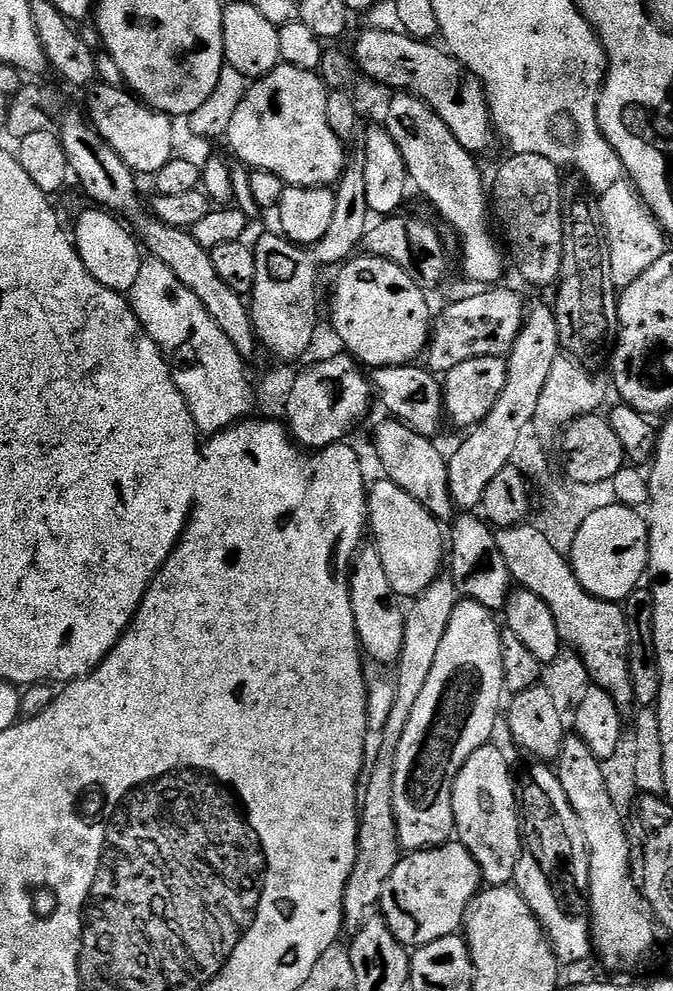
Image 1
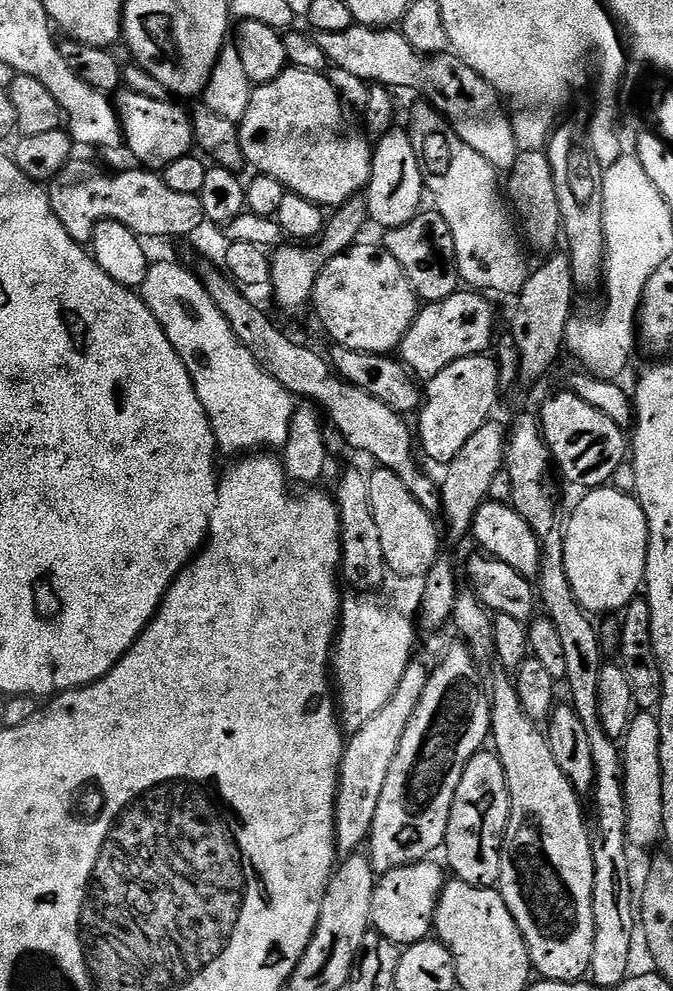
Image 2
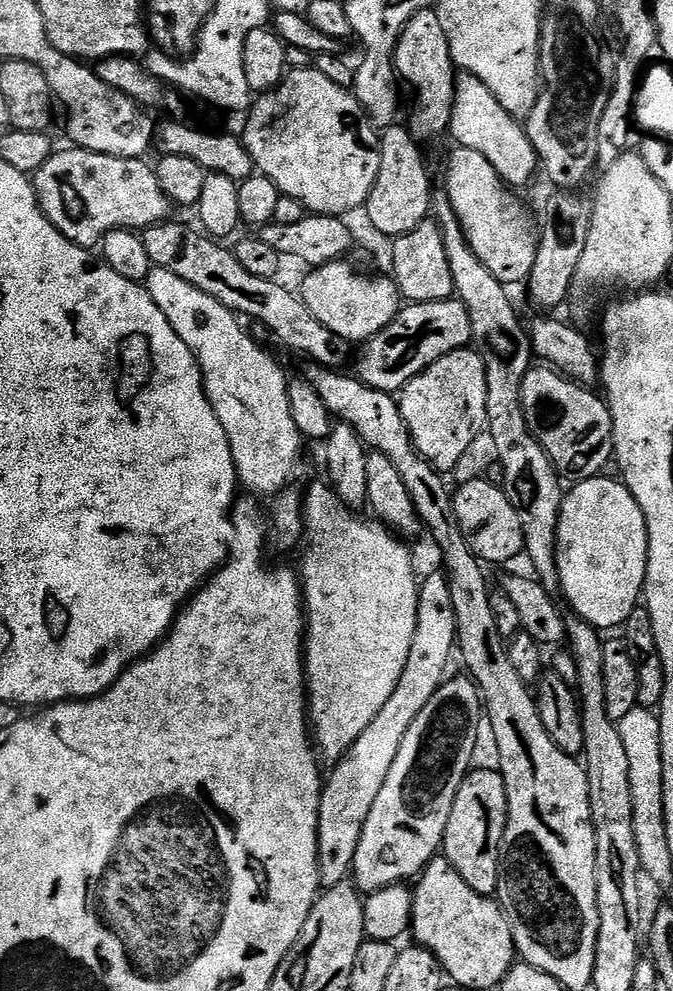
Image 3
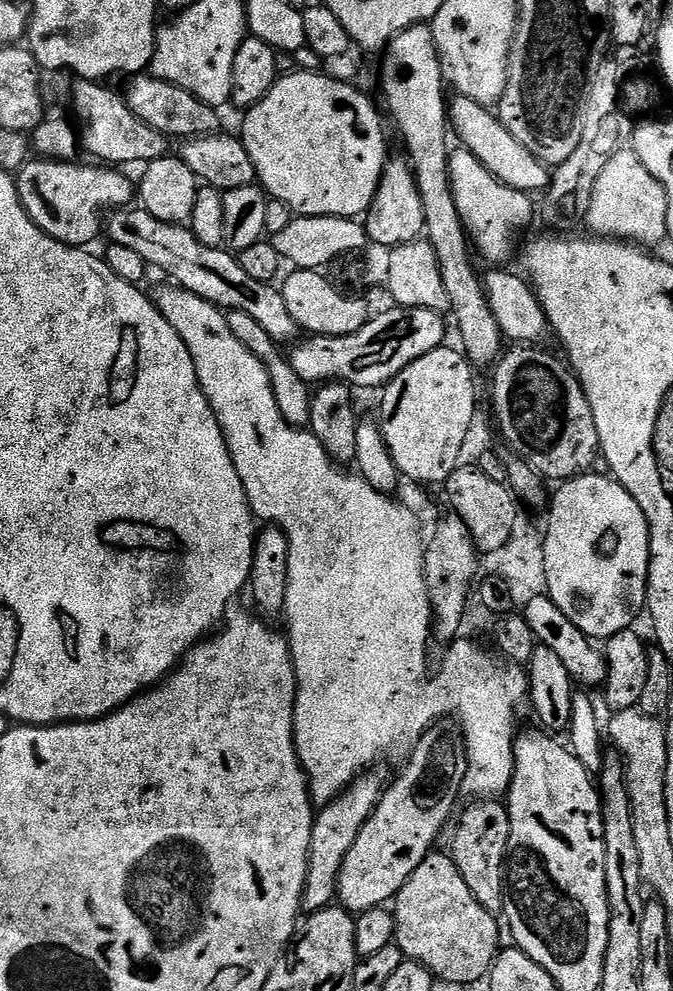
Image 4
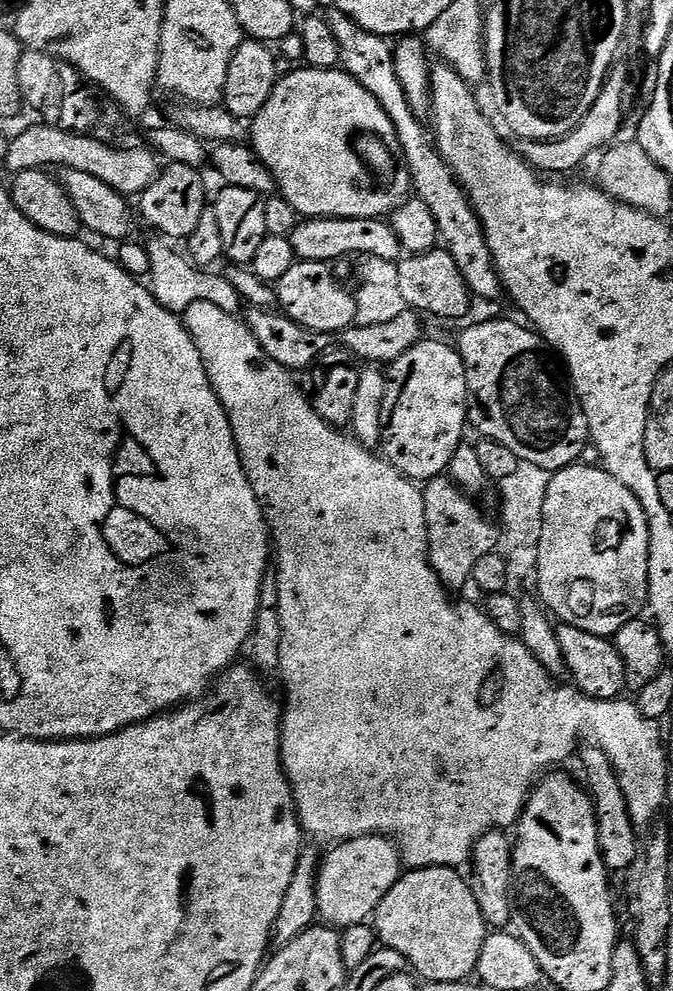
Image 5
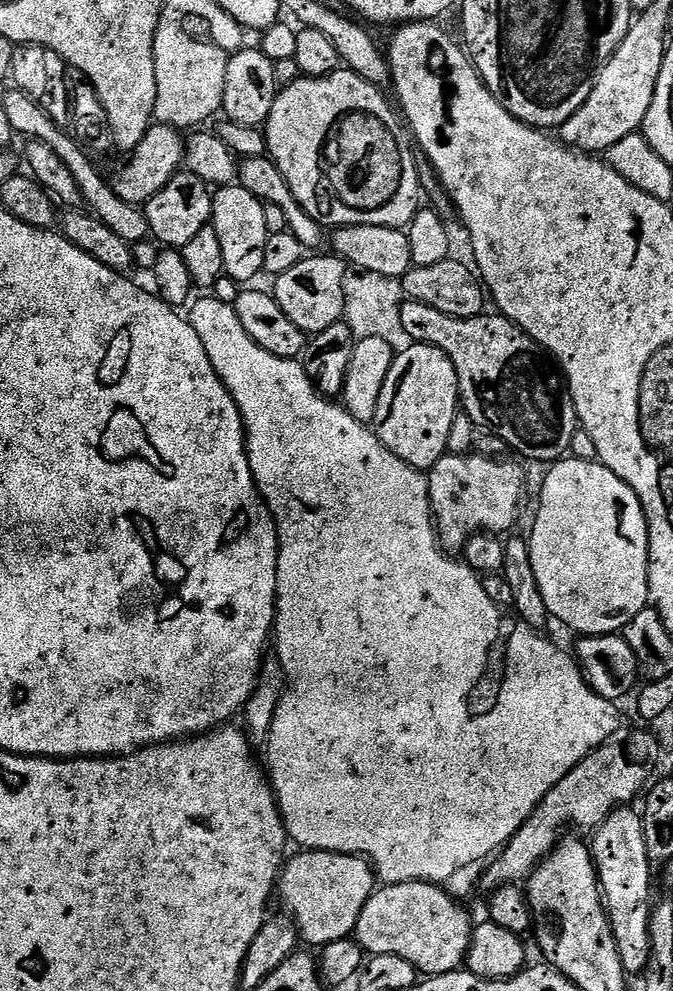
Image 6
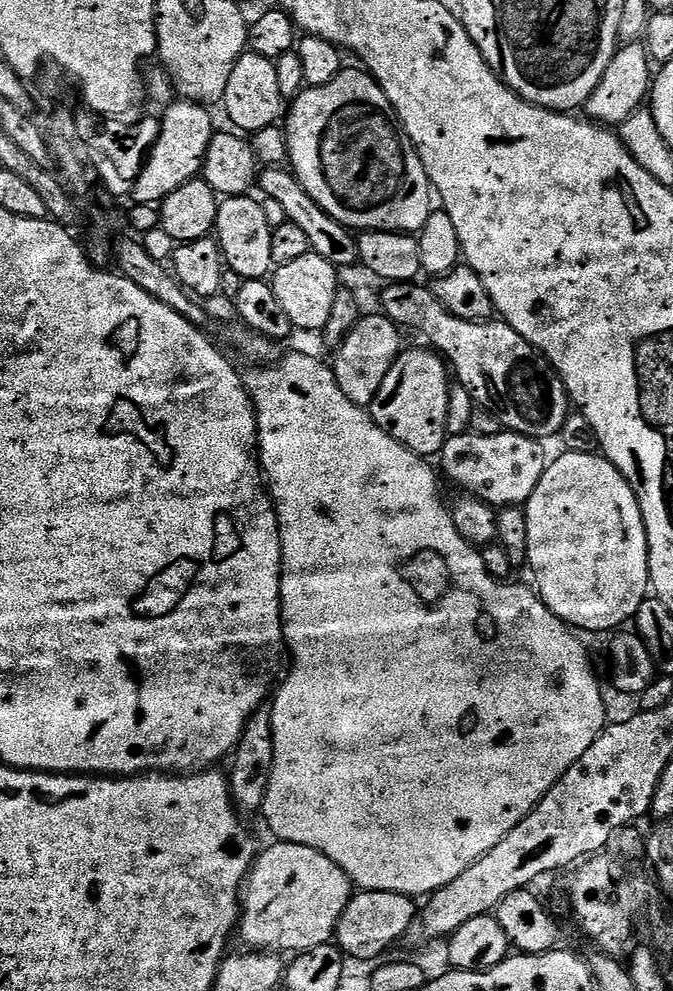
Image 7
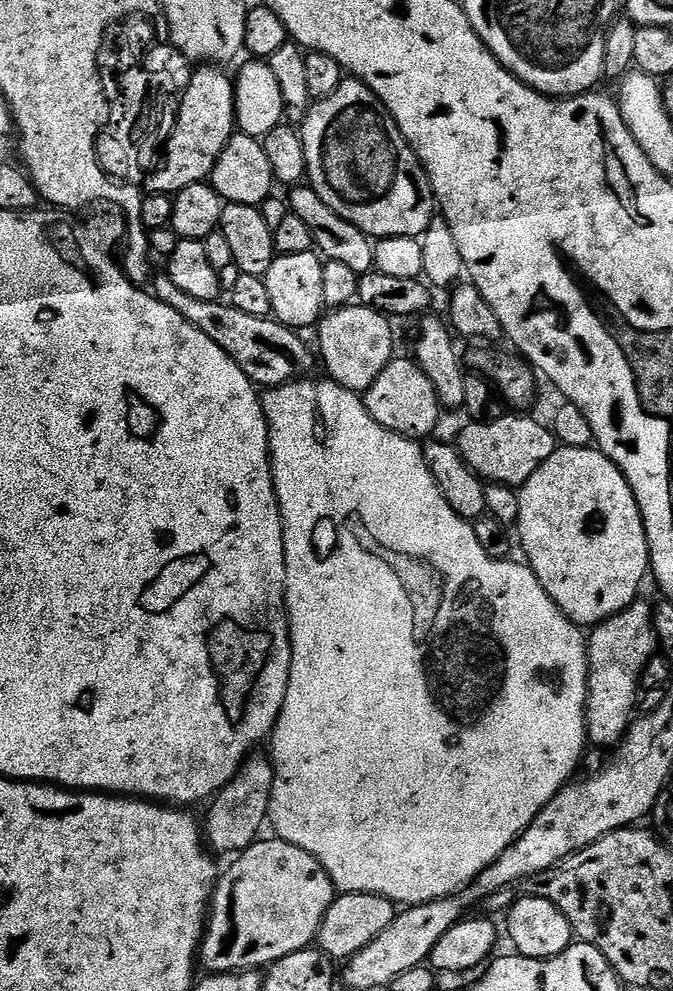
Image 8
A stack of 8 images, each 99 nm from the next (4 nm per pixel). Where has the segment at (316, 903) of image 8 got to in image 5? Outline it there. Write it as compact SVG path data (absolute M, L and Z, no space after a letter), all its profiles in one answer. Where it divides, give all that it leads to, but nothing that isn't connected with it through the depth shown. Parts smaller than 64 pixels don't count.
M359 836L335 845L336 848L320 861L320 873L316 879L318 890L318 916L325 925L343 930L355 924L365 923L375 917L376 908L390 894L402 875L402 852L395 840L387 836Z

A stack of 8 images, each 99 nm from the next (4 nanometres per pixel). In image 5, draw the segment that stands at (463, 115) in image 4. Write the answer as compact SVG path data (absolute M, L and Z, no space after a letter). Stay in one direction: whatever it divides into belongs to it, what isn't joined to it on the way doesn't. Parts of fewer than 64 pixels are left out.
M621 66L613 67L604 81L602 90L590 106L586 118L563 140L520 140L518 151L526 163L537 174L560 174L556 172L572 172L583 160L595 157L601 150L607 149L617 139L620 127L624 124L624 111L632 100L632 84L628 81L628 72Z

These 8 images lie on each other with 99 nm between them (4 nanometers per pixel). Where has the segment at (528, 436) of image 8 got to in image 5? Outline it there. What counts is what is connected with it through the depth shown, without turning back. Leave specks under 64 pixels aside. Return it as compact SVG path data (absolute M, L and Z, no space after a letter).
M447 475L439 476L433 480L427 481L423 485L424 505L426 506L426 530L428 531L428 561L434 570L434 574L438 574L438 578L444 583L444 587L449 590L455 588L469 587L472 575L474 574L474 566L478 566L478 562L482 558L493 555L499 546L500 529L497 521L491 520L478 505L475 504L473 497L464 489L459 488L457 484L452 483Z

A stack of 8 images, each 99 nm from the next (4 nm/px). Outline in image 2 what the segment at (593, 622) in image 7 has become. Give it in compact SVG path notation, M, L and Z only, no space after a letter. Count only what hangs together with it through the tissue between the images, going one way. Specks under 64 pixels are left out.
M601 486L585 491L576 504L572 517L567 517L564 533L564 565L566 578L574 590L574 598L585 612L619 613L624 607L637 599L644 584L644 571L648 565L648 519L635 495L619 492L611 486Z

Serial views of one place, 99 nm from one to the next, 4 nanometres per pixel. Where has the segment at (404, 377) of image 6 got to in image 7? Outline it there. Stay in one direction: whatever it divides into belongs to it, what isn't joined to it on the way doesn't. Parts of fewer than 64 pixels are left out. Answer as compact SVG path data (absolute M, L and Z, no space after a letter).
M412 348L409 352L407 349L396 357L386 382L382 382L382 390L378 390L370 405L370 415L390 438L402 442L414 454L432 458L443 450L449 437L446 414L450 406L450 368L435 351L424 348Z

